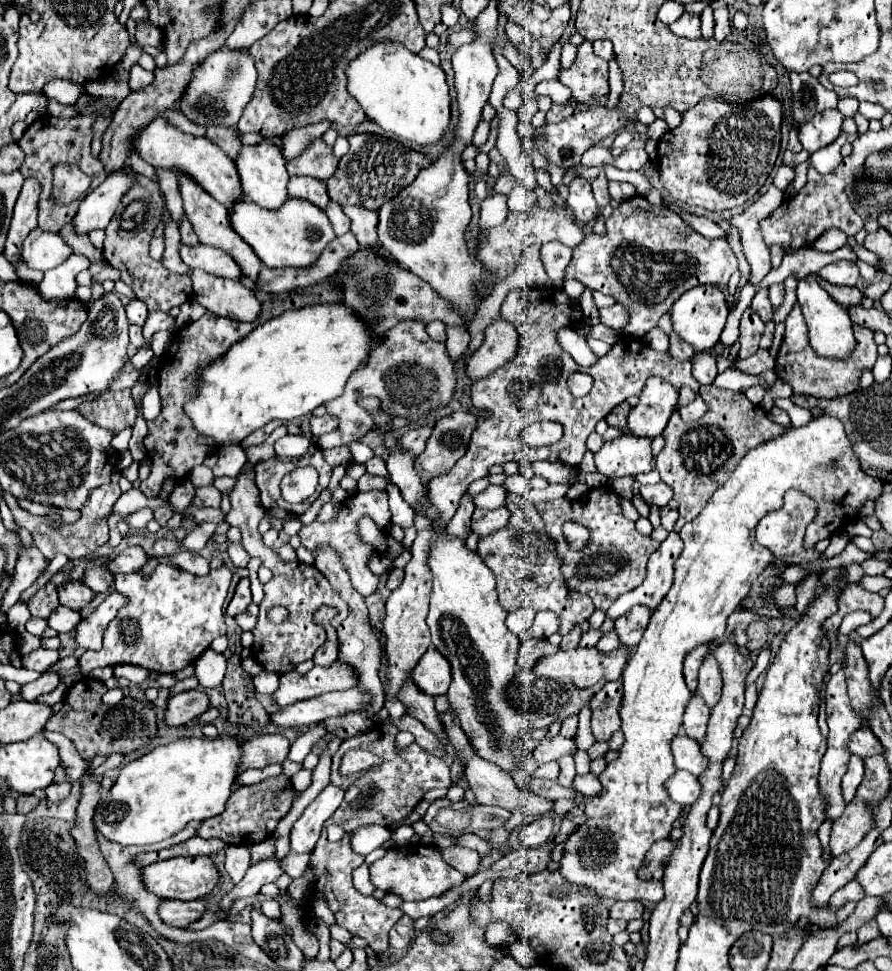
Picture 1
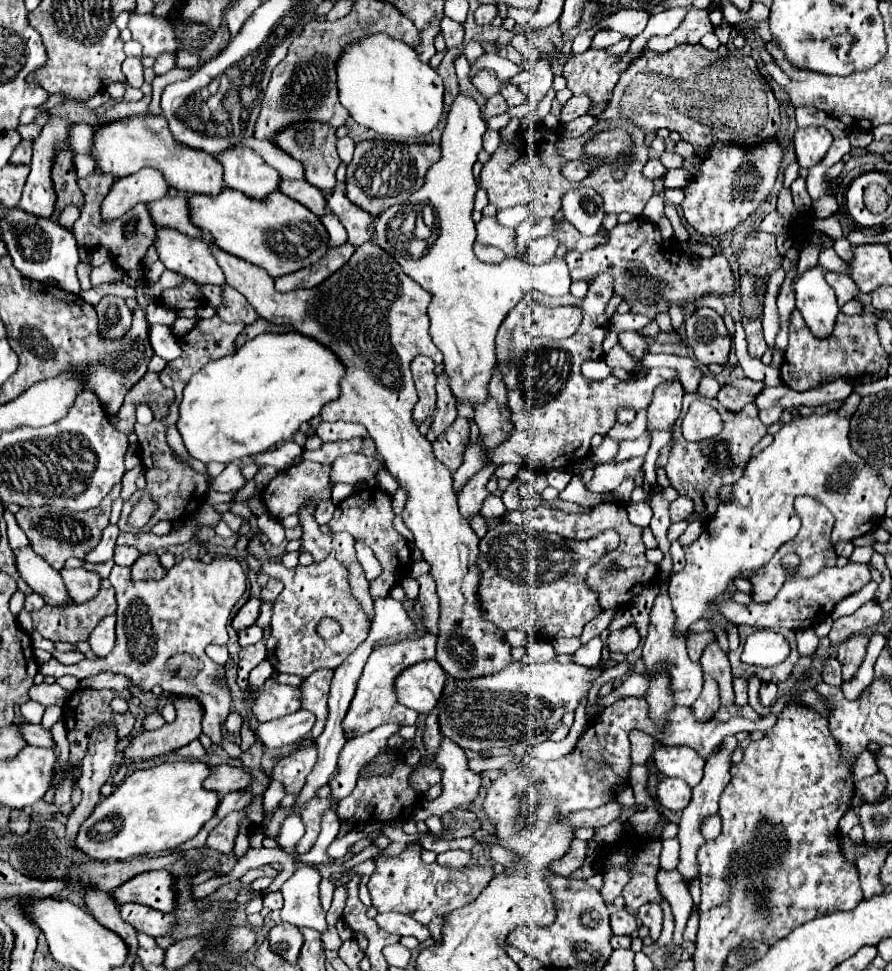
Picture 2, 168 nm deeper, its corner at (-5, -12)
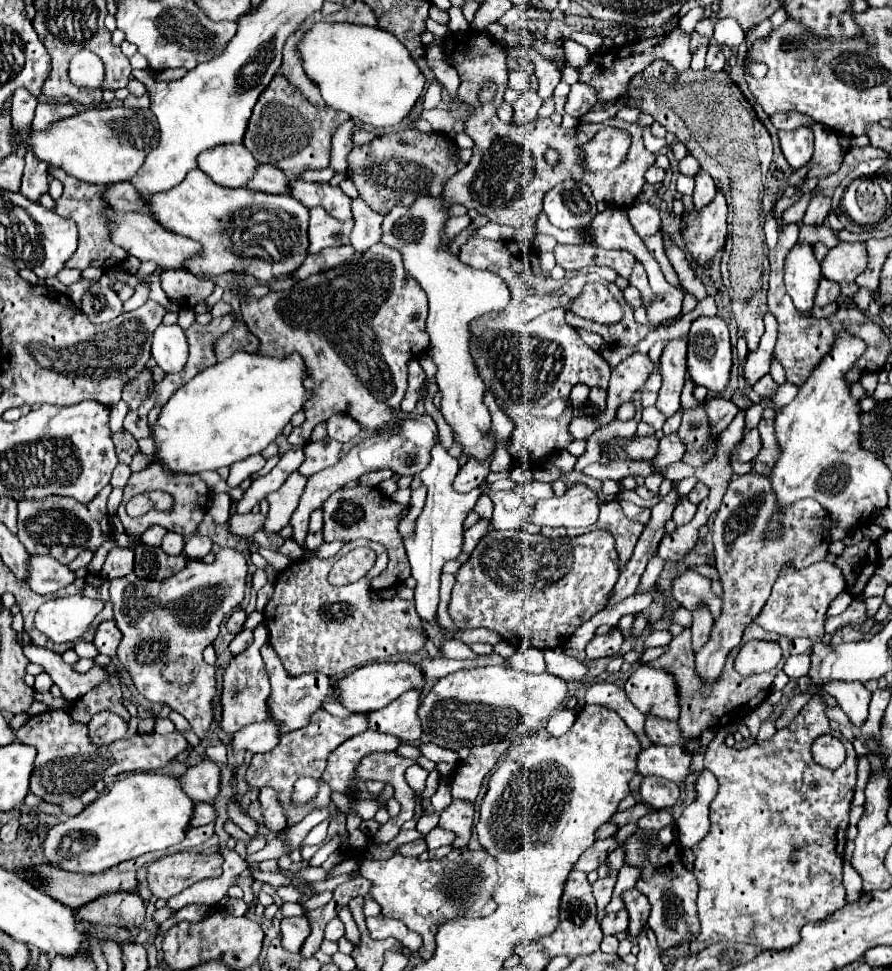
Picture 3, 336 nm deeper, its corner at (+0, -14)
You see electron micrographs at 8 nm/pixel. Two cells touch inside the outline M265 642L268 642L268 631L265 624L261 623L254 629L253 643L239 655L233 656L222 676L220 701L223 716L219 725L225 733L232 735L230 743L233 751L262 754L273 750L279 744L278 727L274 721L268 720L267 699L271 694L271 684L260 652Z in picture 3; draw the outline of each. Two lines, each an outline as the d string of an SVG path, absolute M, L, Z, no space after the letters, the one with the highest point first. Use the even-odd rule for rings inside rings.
M261 623L254 629L254 641L250 647L239 655L234 655L229 667L223 673L223 688L220 698L223 716L219 725L230 736L249 724L268 720L267 699L271 694L271 684L260 652L261 646L265 642L268 642L268 631L265 624Z
M265 720L247 725L232 733L233 751L251 751L253 754L267 753L279 744L280 734L274 721Z

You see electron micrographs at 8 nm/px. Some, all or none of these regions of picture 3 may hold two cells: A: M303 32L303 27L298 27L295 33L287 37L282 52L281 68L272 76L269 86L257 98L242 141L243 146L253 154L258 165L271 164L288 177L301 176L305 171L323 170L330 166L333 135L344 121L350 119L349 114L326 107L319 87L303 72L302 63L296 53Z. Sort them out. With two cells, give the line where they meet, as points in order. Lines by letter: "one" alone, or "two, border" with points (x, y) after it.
A: two, border (279, 71), (313, 104), (325, 107)

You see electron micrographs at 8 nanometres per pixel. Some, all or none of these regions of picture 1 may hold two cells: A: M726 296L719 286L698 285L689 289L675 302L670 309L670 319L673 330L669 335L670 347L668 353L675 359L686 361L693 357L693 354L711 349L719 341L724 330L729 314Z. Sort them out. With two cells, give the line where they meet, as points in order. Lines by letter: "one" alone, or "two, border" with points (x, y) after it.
A: two, border (672, 331), (674, 330), (696, 351)

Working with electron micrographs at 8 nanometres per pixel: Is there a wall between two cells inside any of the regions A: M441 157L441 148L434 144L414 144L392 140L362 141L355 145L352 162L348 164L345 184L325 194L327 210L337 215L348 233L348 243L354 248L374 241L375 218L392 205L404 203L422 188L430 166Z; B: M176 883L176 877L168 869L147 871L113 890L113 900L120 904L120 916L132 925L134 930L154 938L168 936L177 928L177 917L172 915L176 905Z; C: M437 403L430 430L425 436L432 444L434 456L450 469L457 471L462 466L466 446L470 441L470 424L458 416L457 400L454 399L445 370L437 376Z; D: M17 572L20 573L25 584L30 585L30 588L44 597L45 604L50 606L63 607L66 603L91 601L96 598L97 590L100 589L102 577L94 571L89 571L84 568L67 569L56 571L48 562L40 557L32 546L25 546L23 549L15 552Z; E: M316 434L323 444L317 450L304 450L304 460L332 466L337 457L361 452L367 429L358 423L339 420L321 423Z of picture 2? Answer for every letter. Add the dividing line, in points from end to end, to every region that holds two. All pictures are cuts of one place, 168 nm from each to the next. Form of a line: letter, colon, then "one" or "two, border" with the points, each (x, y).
A: two, border (343, 186), (344, 195), (374, 218)
B: two, border (120, 904), (123, 902), (138, 902), (171, 914)
C: two, border (457, 415), (444, 430), (432, 444)
D: two, border (60, 571), (64, 587), (73, 601)
E: two, border (363, 438), (355, 436), (348, 439), (323, 442)

